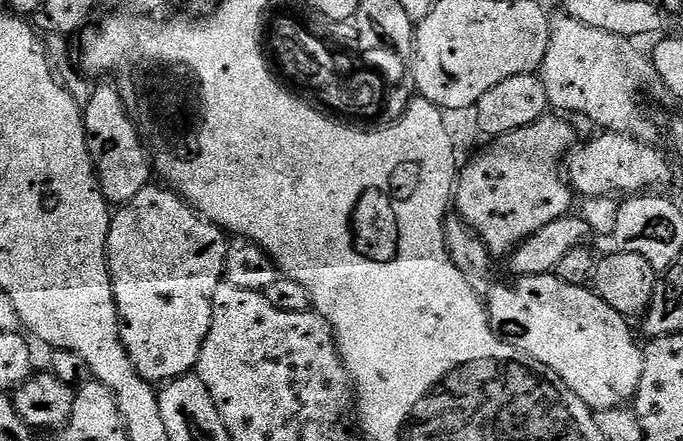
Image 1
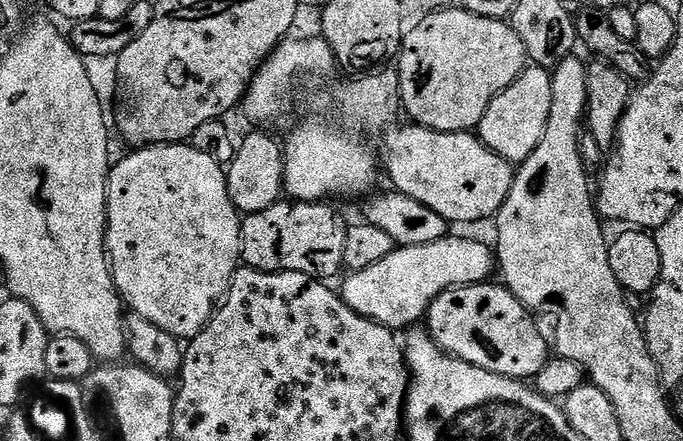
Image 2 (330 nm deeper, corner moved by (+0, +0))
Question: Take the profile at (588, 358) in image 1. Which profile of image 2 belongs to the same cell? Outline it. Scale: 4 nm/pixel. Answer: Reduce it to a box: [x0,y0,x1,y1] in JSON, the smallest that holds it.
[426,282,550,381]

